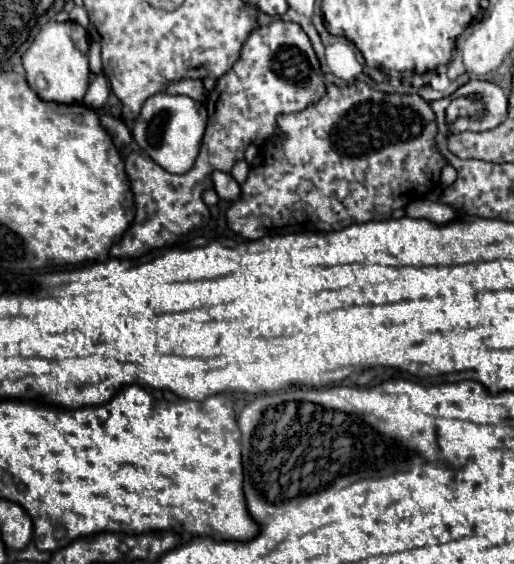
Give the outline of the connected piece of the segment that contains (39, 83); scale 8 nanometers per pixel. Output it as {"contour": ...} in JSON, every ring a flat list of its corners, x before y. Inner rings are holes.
{"contour":[[49,22,23,54,23,68,27,72,29,86,43,100,61,104,81,102,89,84,89,34,77,22]]}

